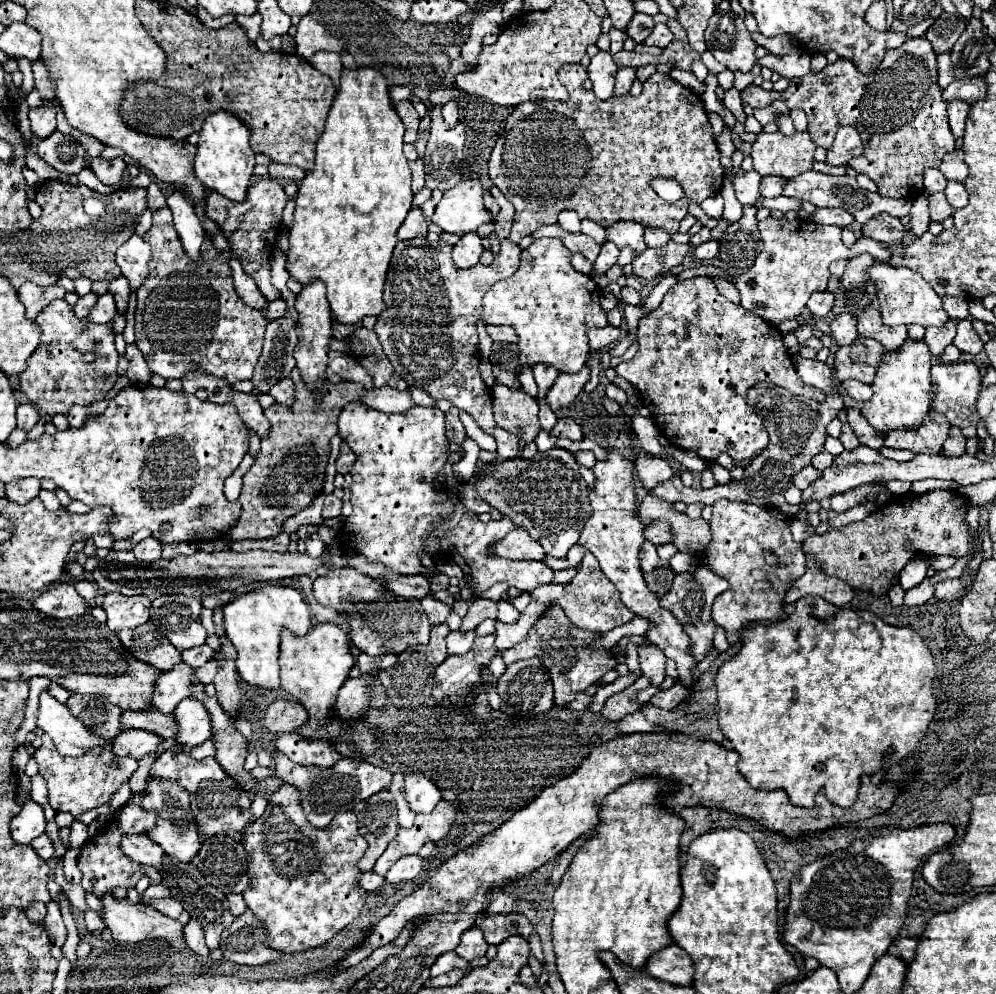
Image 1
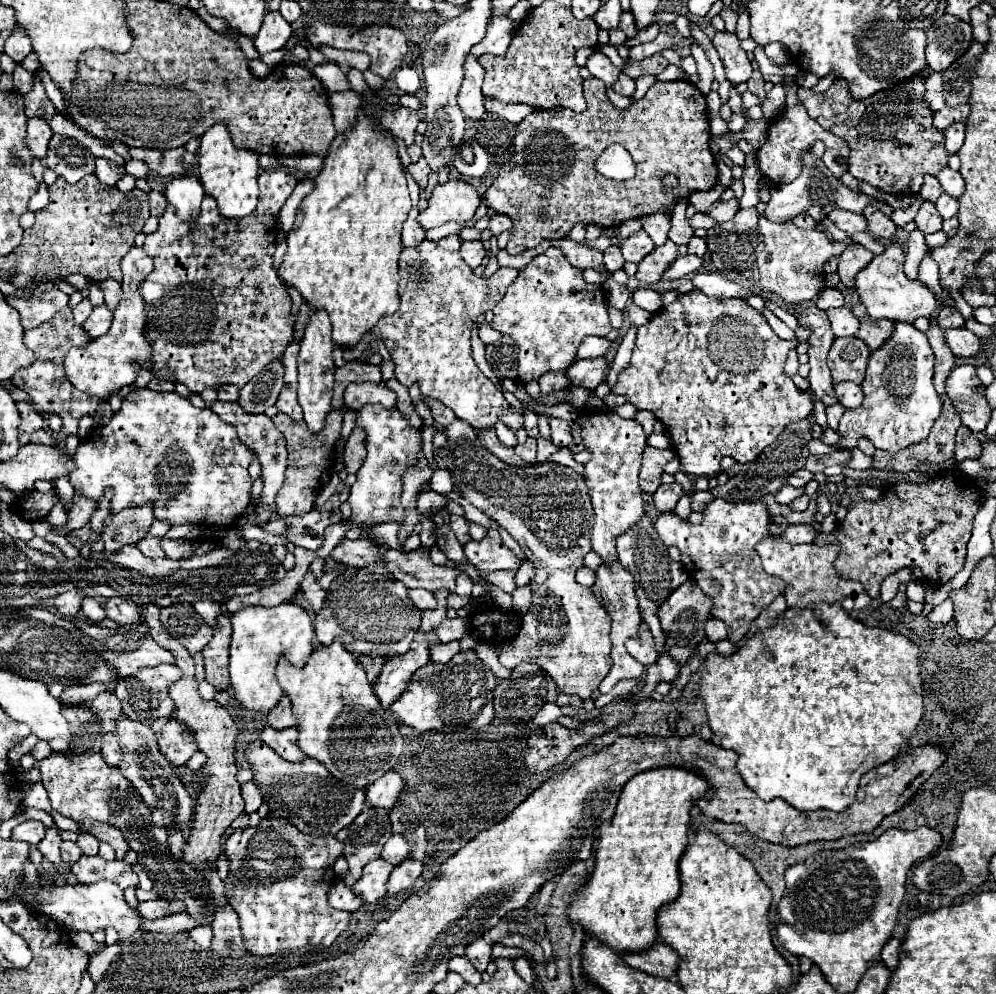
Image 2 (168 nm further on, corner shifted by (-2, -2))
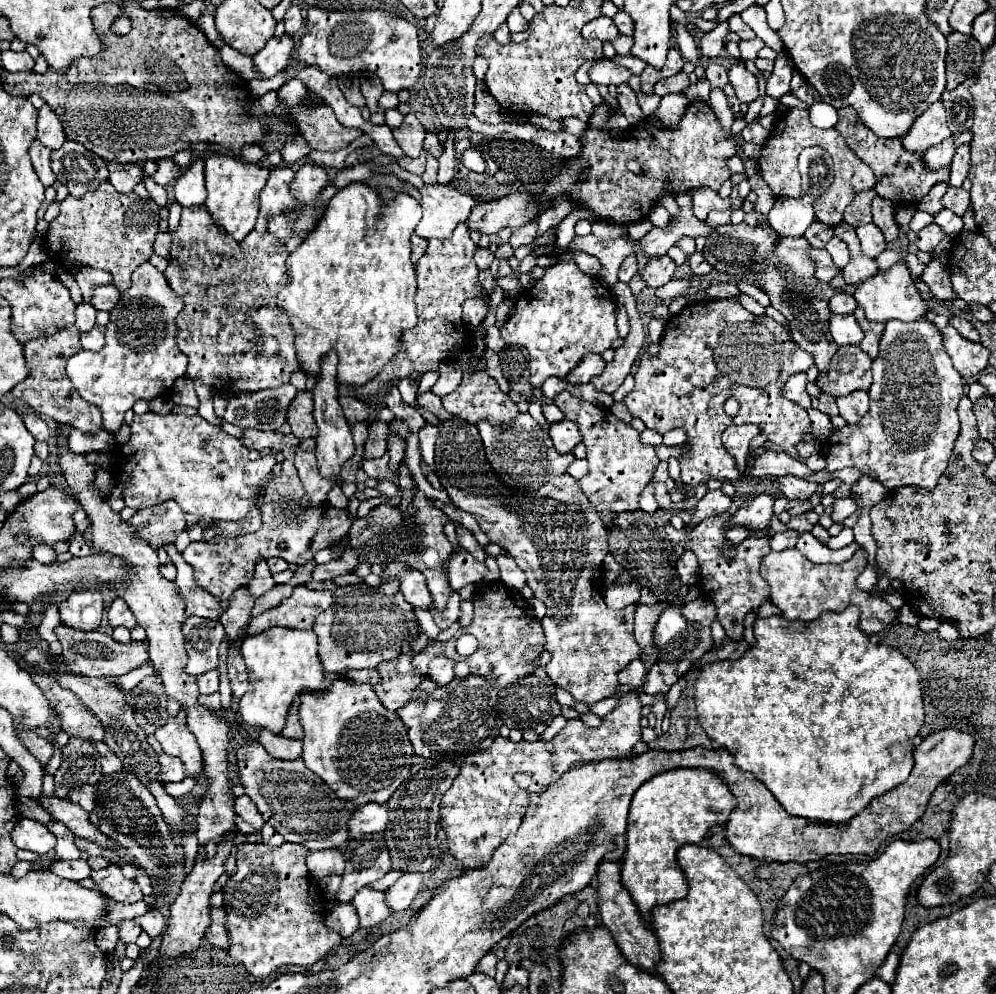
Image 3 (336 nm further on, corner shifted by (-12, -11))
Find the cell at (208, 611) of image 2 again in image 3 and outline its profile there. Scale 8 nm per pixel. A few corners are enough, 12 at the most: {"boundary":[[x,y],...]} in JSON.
{"boundary":[[165,547],[187,615],[219,619],[221,603],[196,585],[191,566]]}

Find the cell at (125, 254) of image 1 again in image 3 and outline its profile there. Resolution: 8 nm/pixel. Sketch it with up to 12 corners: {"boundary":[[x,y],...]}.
{"boundary":[[149,261],[105,331],[101,351],[67,361],[77,393],[115,433],[137,399],[185,375],[183,309]]}

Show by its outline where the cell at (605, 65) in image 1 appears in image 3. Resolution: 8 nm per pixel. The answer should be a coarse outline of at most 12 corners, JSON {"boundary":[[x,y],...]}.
{"boundary":[[609,59],[589,69],[589,79],[601,85],[623,85],[631,71]]}

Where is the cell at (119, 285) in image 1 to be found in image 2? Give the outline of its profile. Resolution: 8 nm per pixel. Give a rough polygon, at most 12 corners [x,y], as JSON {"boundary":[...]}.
{"boundary":[[113,278],[99,282],[105,306],[113,310],[121,300],[121,284]]}

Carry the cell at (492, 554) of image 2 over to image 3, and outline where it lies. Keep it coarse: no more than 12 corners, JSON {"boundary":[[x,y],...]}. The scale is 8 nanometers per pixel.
{"boundary":[[465,549],[451,555],[449,583],[455,591],[481,581],[487,565]]}

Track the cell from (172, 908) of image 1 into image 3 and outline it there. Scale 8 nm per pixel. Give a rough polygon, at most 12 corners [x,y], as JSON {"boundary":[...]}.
{"boundary":[[149,909],[137,923],[151,937],[163,933],[167,919],[159,909]]}

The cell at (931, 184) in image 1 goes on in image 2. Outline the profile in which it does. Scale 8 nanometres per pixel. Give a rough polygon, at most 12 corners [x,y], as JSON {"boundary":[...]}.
{"boundary":[[925,174],[919,190],[923,200],[935,202],[941,196],[941,184],[935,176]]}

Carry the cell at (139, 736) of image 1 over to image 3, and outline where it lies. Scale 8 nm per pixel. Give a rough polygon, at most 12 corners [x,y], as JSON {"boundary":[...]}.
{"boundary":[[95,743],[101,771],[121,773],[121,759],[105,745]]}

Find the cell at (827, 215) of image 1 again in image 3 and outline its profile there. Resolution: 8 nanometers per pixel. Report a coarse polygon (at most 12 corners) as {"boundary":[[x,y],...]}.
{"boundary":[[873,223],[861,225],[861,251],[875,259],[885,249],[885,237]]}

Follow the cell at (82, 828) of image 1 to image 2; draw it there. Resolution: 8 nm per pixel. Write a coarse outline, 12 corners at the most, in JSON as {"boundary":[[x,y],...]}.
{"boundary":[[75,842],[61,844],[61,858],[69,864],[81,858]]}

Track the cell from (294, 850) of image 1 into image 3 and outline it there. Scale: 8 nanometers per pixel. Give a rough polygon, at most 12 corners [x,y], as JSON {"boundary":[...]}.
{"boundary":[[241,843],[229,955],[267,977],[341,945],[305,847]]}

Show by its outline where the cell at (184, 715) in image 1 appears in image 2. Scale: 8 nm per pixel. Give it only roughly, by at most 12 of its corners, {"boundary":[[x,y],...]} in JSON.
{"boundary":[[177,720],[161,728],[157,744],[171,766],[185,766],[197,752]]}

